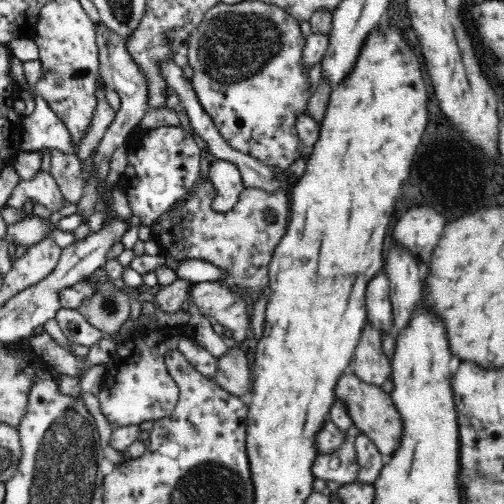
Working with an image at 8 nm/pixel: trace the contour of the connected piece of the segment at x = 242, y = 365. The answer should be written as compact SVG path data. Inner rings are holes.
M228 348L226 354L217 357L214 379L224 390L236 397L251 393L252 374L248 358L241 348Z

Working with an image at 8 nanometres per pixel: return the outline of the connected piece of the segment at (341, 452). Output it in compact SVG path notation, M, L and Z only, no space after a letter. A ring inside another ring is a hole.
M353 424L345 434L344 442L332 454L319 454L314 458L311 471L315 479L319 478L325 482L330 480L340 485L354 483L358 474L355 440L360 431Z

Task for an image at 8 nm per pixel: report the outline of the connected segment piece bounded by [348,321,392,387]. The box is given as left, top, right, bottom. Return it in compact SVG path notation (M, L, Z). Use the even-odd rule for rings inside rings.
M370 321L364 324L358 344L348 364L349 370L352 370L360 380L371 385L380 387L388 376L391 376L392 367L382 349L380 334Z

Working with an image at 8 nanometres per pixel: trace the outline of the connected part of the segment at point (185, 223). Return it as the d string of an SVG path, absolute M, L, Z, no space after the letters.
M199 174L198 181L188 193L152 226L153 240L159 243L161 255L168 253L179 266L190 259L204 260L220 268L225 277L218 283L240 295L251 313L259 298L271 290L269 265L276 246L288 230L291 200L282 188L268 192L259 186L244 187L232 210L222 214L210 208L216 195L216 187L209 177L203 178Z

